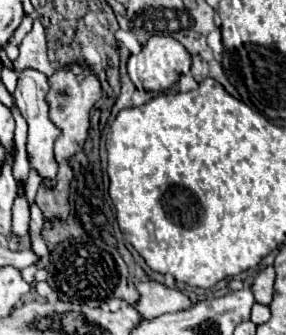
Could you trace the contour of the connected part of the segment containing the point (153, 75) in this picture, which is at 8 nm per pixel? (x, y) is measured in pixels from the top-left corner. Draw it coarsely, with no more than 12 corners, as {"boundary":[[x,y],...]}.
{"boundary":[[152,36],[127,71],[142,106],[190,72],[188,50]]}

